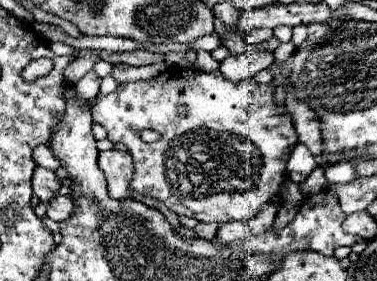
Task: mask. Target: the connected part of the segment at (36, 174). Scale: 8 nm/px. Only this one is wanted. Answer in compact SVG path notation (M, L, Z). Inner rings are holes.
M37 167L33 171L33 193L41 199L41 203L47 203L51 197L57 197L57 189L59 189L59 181L55 177L53 171Z

